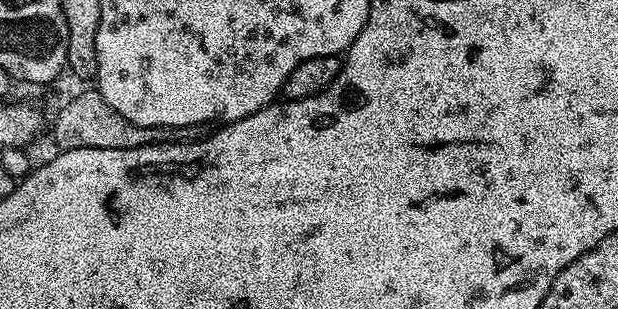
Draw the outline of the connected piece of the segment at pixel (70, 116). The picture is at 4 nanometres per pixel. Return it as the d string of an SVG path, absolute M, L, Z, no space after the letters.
M98 91L80 93L72 97L56 113L56 122L52 125L52 137L56 140L55 148L77 149L78 147L102 147L103 149L137 149L143 145L159 145L177 141L201 141L207 137L210 129L207 125L187 125L177 129L162 127L142 127L130 123L126 115L118 115Z

